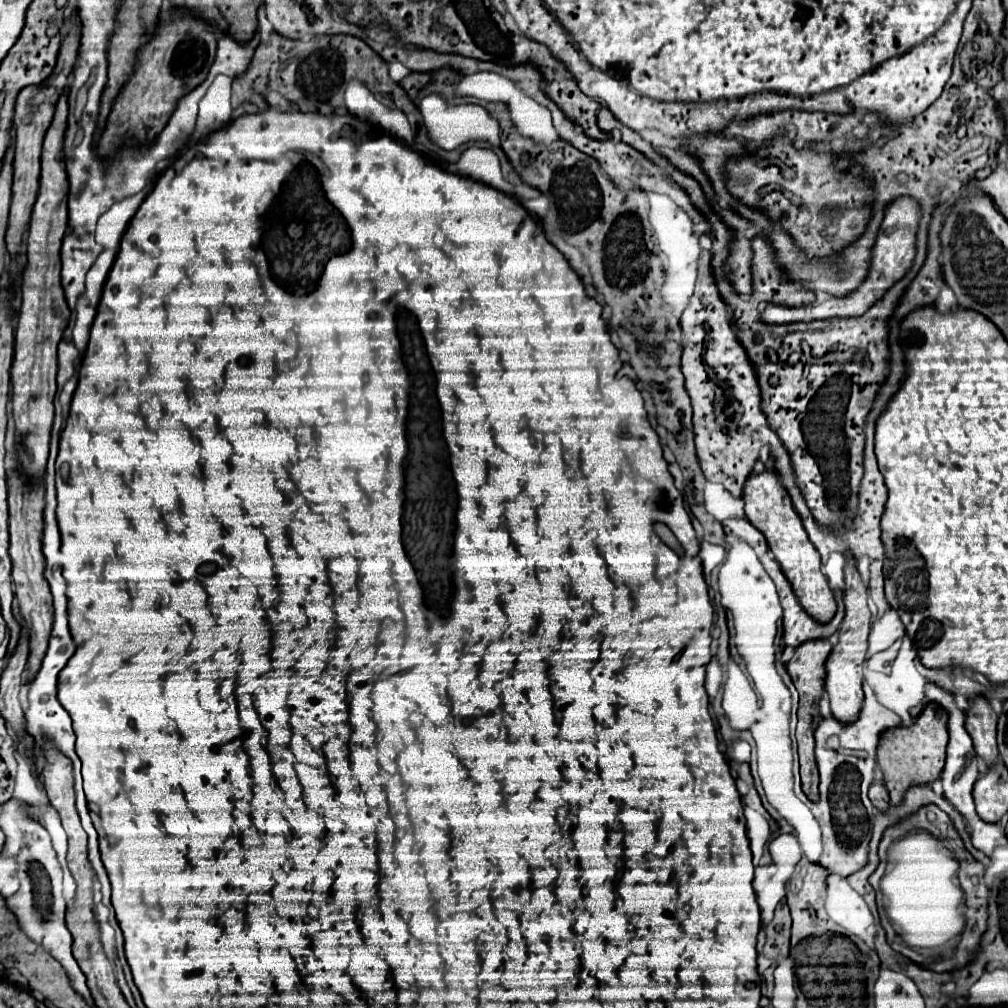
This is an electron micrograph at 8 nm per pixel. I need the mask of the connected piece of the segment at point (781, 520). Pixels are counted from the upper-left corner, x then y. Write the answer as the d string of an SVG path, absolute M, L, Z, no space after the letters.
M764 468L762 472L752 472L744 484L744 502L746 502L746 518L766 536L768 548L774 552L776 562L780 564L782 572L790 580L800 604L804 610L808 610L814 620L828 622L836 612L834 592L822 574L822 560L812 542L808 540L808 534L804 532L802 520L798 512L794 510L792 498L788 496L786 488L780 482L780 474L776 468Z

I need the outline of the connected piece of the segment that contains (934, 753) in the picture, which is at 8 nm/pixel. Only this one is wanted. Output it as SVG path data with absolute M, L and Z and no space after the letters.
M928 702L910 726L896 726L882 732L876 756L878 756L878 764L882 768L892 804L898 804L902 800L908 786L926 784L940 776L944 768L946 744L948 744L948 712L944 712L934 702Z

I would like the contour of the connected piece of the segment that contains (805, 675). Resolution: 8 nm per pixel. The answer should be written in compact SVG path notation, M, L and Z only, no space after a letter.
M808 640L796 648L792 660L788 662L788 674L800 694L800 708L798 708L798 728L796 728L796 740L798 740L798 756L800 756L800 774L802 774L802 790L810 800L818 800L818 766L814 758L814 730L820 720L818 712L818 700L824 688L824 662L832 650L830 640Z

